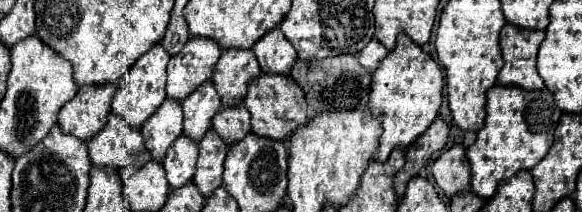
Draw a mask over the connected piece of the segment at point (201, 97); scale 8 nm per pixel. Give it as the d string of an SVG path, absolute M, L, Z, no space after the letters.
M204 81L196 91L182 99L184 109L184 133L200 141L212 123L212 117L220 109L220 95L212 81Z

